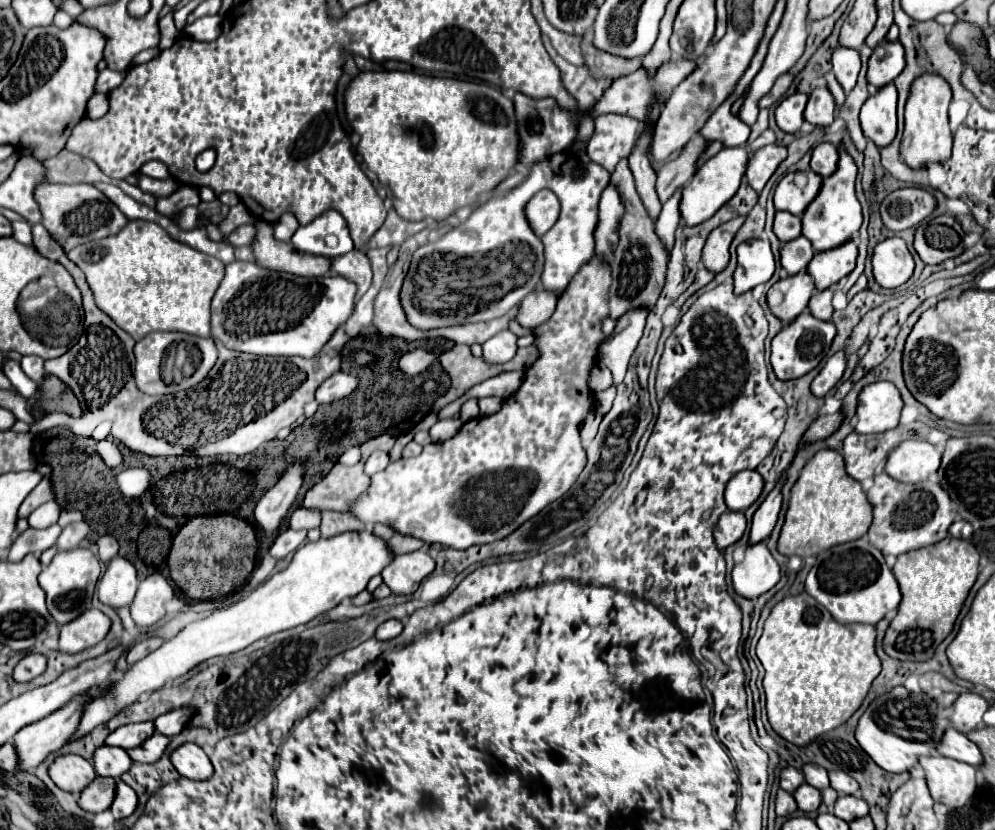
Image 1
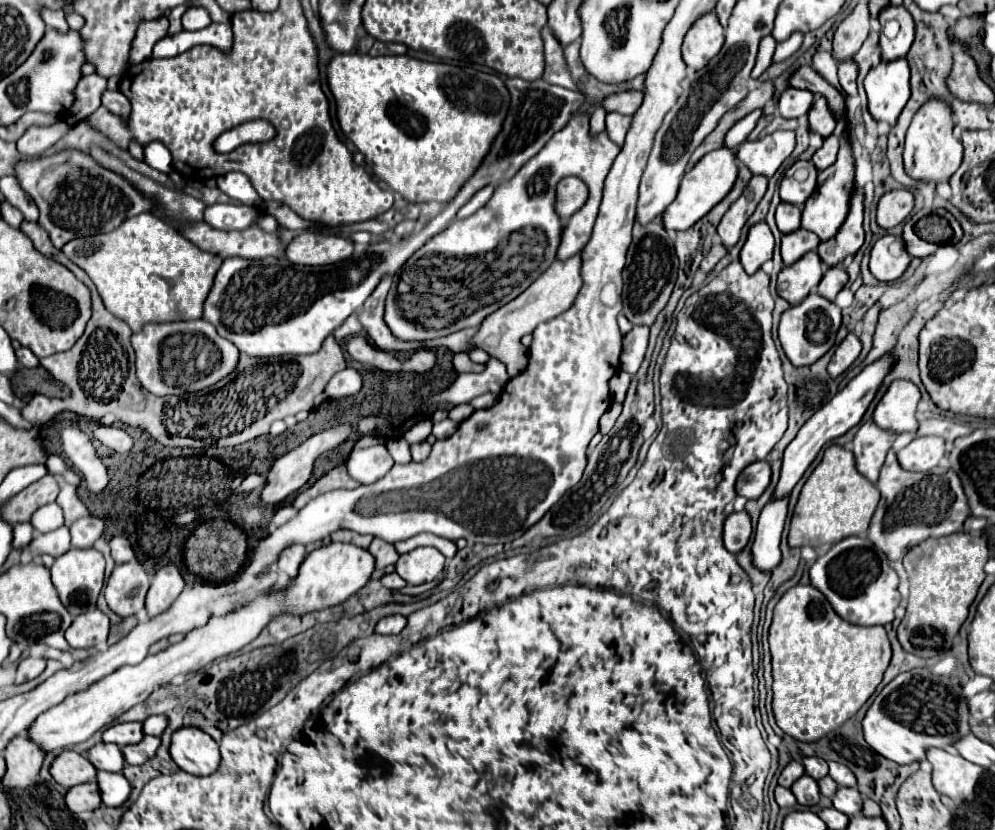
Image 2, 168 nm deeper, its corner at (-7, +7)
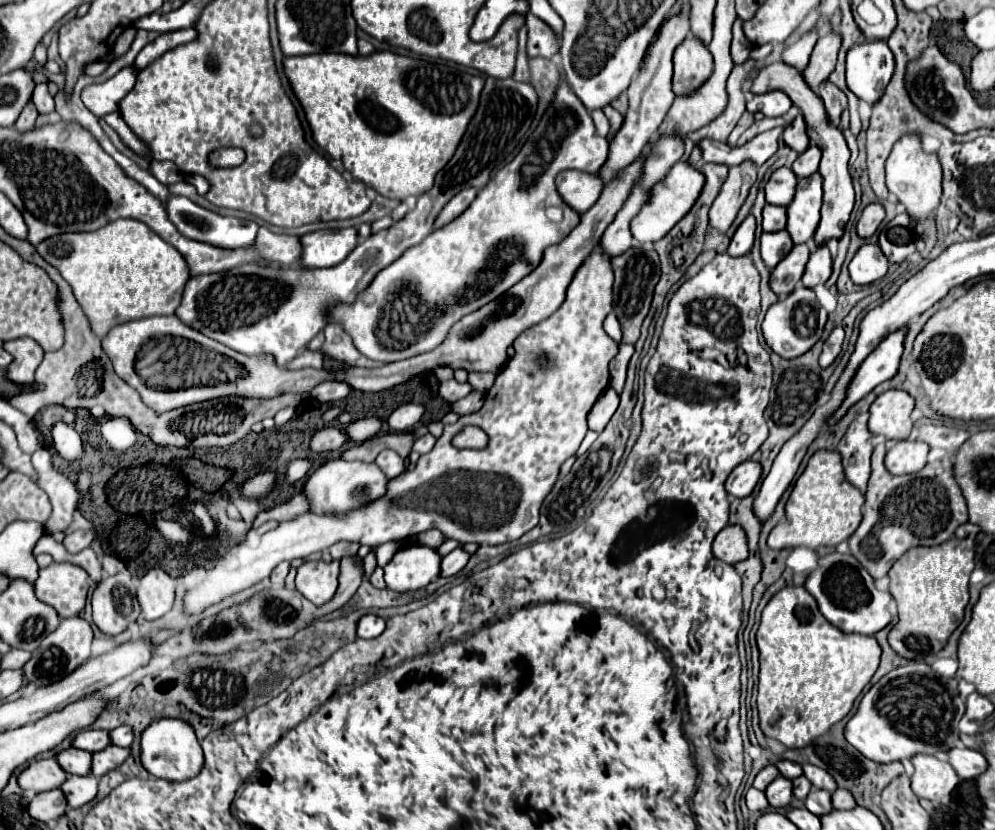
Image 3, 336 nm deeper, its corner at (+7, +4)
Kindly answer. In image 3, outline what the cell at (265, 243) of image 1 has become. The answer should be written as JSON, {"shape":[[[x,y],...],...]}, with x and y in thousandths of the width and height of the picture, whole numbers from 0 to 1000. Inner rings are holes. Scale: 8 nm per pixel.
{"shape":[[[323,276],[303,286],[305,307],[303,319],[309,324],[335,322],[347,314],[347,310],[359,298],[359,276]]]}

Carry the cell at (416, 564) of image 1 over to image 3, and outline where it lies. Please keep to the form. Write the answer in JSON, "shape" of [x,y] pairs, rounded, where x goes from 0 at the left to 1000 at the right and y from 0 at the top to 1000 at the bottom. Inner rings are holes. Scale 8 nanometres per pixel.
{"shape":[[[429,657],[403,659],[387,681],[387,702],[393,712],[407,714],[429,707],[443,690],[443,669]]]}

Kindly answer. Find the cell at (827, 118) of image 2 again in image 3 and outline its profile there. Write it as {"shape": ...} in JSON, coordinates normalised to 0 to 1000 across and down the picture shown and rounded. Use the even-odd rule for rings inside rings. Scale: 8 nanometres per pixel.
{"shape":[[[801,139],[801,141],[797,143],[797,148],[789,153],[789,158],[787,158],[787,170],[789,170],[791,177],[795,177],[795,180],[801,182],[801,184],[807,184],[807,182],[813,177],[813,165],[811,165],[811,160],[809,160],[809,146],[807,146],[805,139]]]}

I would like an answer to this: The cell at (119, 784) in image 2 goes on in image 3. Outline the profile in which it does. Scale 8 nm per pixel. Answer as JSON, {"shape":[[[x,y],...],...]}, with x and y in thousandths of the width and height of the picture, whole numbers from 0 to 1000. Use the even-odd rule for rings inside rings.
{"shape":[[[67,934],[67,939],[61,946],[61,953],[65,955],[65,963],[67,963],[67,972],[75,975],[93,965],[97,958],[97,943],[99,941],[93,934],[85,934],[85,936]]]}

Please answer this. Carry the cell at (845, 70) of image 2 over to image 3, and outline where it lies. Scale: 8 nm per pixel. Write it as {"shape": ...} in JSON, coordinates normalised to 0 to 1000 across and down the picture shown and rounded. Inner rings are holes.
{"shape":[[[829,98],[829,102],[825,102],[825,107],[821,107],[821,114],[825,117],[825,122],[829,127],[831,143],[835,148],[839,148],[845,141],[847,131],[851,129],[851,114],[833,98]]]}

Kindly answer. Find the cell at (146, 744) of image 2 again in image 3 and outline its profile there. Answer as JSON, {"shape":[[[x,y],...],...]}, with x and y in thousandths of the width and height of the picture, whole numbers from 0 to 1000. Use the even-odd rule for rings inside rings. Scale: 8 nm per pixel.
{"shape":[[[110,898],[110,900],[106,900],[104,905],[93,907],[91,934],[104,936],[106,931],[110,931],[110,929],[116,927],[118,922],[122,922],[122,917],[126,917],[128,910],[130,910],[130,902],[118,902],[116,898]]]}

